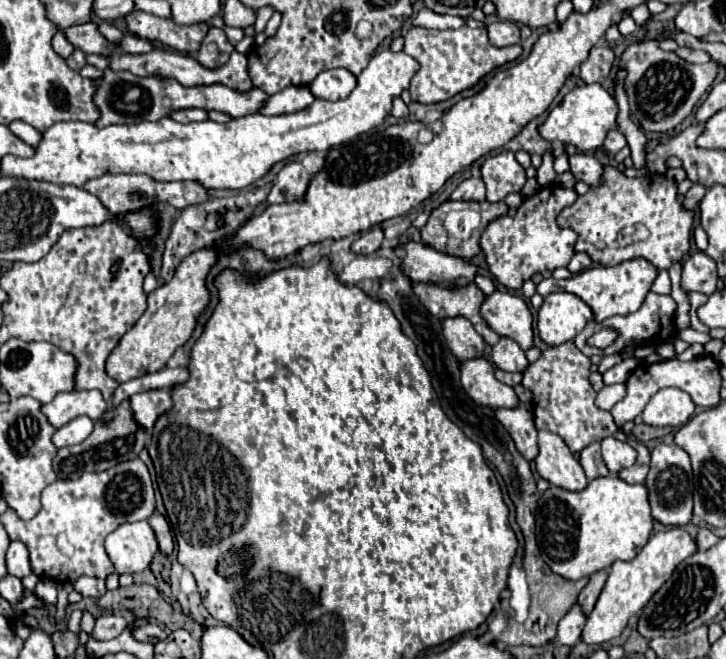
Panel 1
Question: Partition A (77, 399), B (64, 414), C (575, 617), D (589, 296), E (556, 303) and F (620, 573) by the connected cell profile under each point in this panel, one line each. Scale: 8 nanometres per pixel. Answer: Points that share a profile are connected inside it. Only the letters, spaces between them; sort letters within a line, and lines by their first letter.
A B
C
D
E
F

